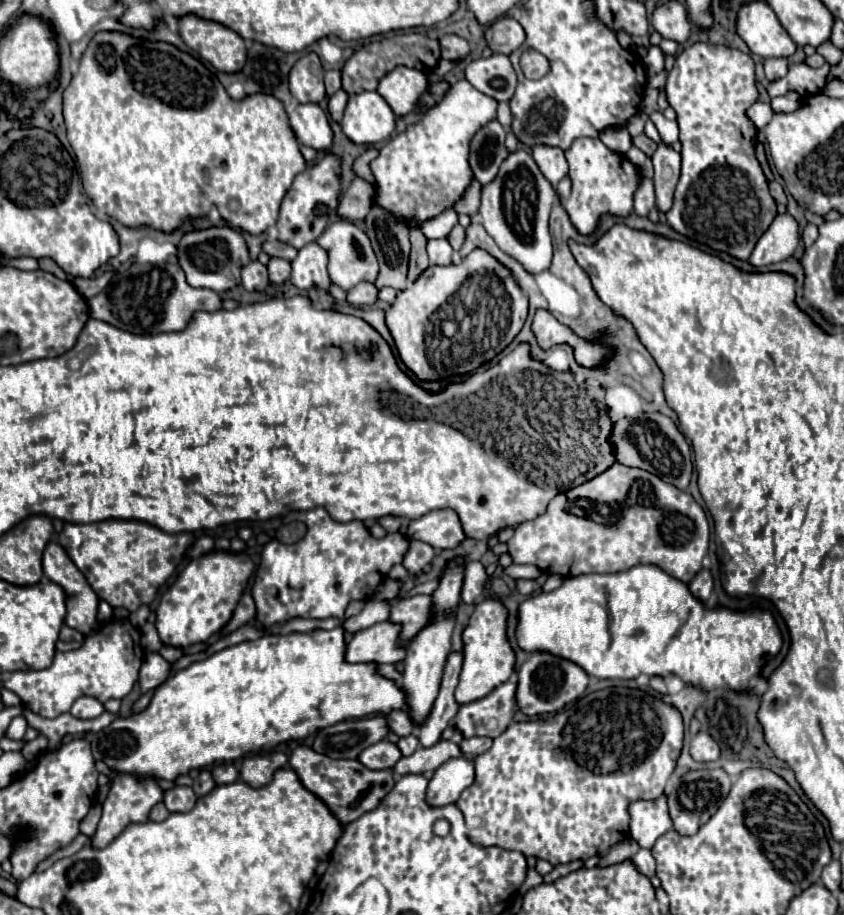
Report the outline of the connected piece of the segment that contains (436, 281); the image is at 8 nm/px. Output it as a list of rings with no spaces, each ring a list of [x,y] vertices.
[[[471,251],[461,263],[433,265],[417,281],[401,291],[387,309],[387,327],[395,339],[403,363],[419,379],[443,379],[475,371],[481,363],[495,359],[521,331],[529,311],[529,299],[517,285],[511,271],[487,251]]]

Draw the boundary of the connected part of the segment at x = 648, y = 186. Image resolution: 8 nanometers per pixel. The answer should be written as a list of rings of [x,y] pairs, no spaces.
[[[641,177],[639,189],[635,191],[635,211],[639,215],[647,215],[649,209],[655,207],[655,187],[649,177]]]

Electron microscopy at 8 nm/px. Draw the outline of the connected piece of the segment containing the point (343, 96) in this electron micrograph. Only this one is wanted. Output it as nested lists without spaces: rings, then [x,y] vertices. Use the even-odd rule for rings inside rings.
[[[339,89],[333,97],[329,97],[329,115],[335,123],[341,121],[343,117],[343,111],[345,111],[345,105],[347,105],[347,93],[343,89]]]

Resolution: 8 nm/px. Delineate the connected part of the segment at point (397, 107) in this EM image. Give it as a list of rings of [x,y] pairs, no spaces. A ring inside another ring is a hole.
[[[395,67],[389,75],[379,81],[377,93],[387,101],[397,117],[407,115],[415,109],[419,95],[427,87],[427,77],[409,67]]]

